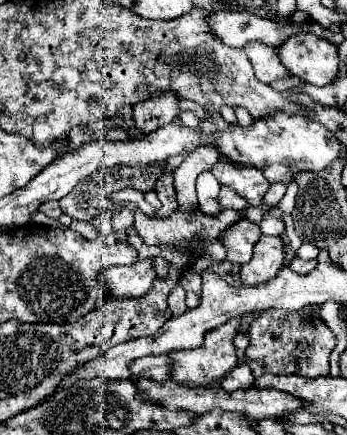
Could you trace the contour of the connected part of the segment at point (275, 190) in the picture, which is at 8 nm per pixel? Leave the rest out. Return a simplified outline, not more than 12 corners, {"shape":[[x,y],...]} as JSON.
{"shape":[[283,183],[271,185],[265,193],[263,207],[277,205],[285,195]]}

